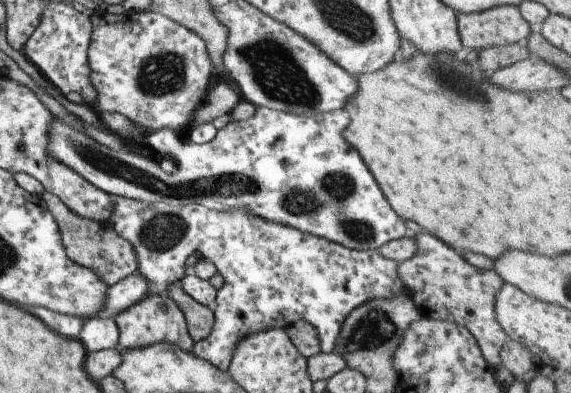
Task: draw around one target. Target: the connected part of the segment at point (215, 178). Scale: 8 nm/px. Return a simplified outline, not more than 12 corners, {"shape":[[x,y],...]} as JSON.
{"shape":[[255,106],[165,173],[53,117],[45,152],[104,193],[245,210],[353,250],[406,236],[341,110]]}

